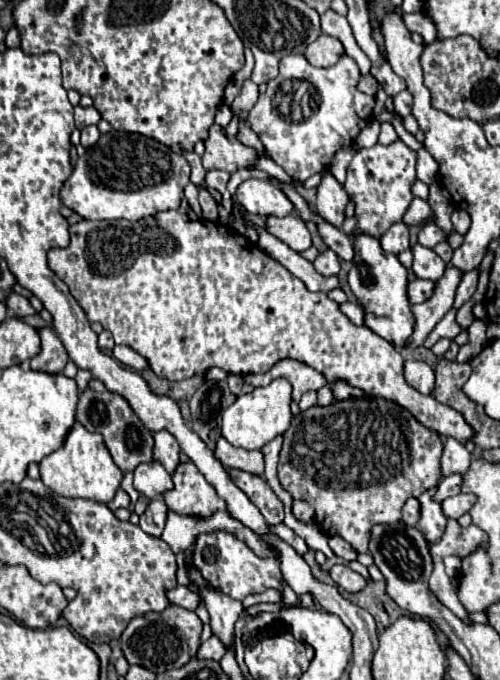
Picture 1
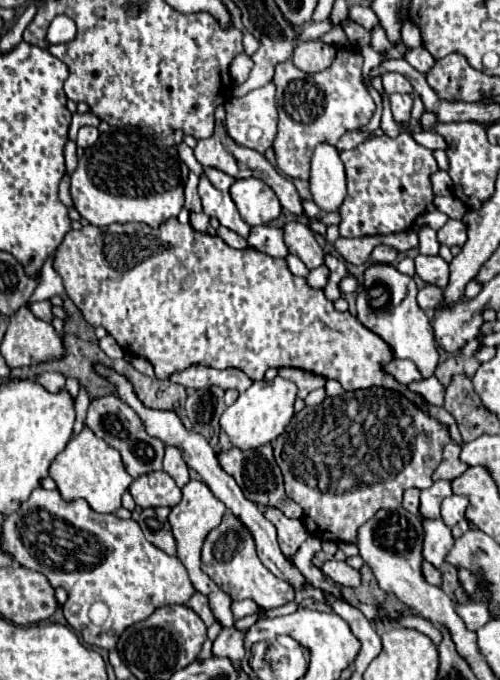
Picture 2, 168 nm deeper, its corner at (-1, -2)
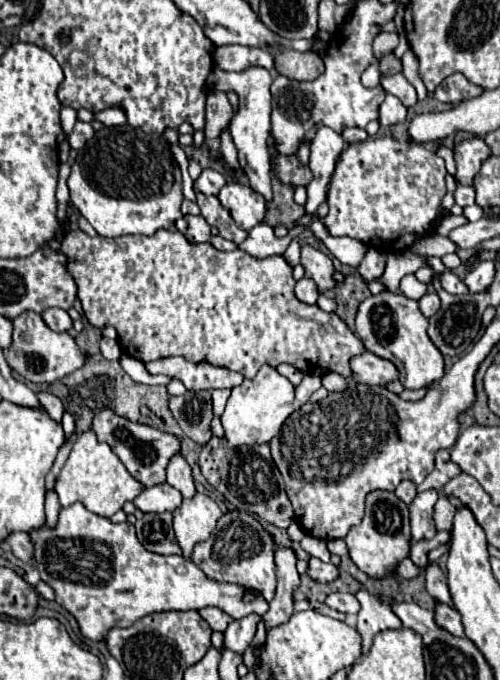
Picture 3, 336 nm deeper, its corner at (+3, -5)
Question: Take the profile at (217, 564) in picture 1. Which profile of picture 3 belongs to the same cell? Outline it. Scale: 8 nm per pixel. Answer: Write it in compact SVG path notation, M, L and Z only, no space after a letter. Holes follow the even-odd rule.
M225 512L217 520L217 528L211 532L211 536L195 546L191 560L205 572L207 578L237 584L245 590L247 596L261 596L265 602L271 602L275 598L277 586L273 550L275 542L271 534L265 532L251 514Z

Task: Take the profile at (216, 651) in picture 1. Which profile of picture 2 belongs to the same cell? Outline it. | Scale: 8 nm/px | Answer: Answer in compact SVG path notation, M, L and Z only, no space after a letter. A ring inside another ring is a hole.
M223 627L219 637L213 641L213 655L241 661L245 657L243 639L245 639L245 631L239 631L235 627Z

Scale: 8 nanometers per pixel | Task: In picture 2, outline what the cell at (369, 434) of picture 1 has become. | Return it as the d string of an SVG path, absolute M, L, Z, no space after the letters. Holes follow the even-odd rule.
M371 387L345 391L337 397L325 397L323 403L295 413L285 431L273 441L273 449L275 461L283 471L287 497L303 509L307 531L321 541L353 543L357 539L357 529L379 509L395 509L401 505L405 489L427 489L433 485L431 475L441 463L443 447L449 441L447 425L429 417L403 393L385 387Z

